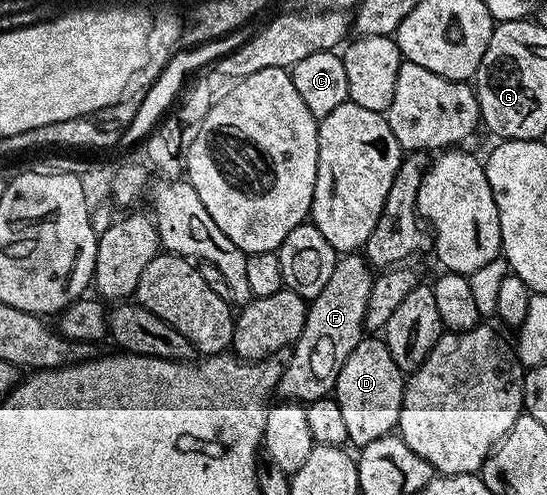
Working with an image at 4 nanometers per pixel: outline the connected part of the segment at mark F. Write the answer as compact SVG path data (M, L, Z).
M344 254L337 259L325 289L309 303L306 326L293 344L294 354L280 375L276 392L281 399L307 404L335 389L342 366L364 338L366 305L373 279L373 269L363 255Z

